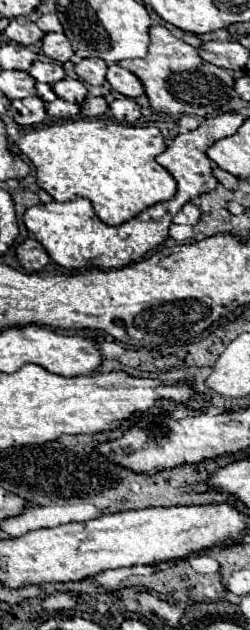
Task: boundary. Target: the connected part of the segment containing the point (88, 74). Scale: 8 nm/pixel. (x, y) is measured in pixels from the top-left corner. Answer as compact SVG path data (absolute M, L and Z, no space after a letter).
M85 58L81 64L75 66L77 76L93 86L101 86L105 84L105 76L107 76L107 64L101 58Z

